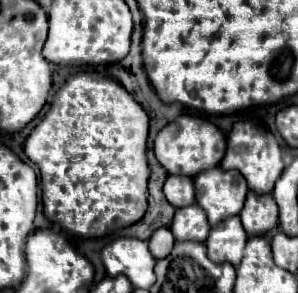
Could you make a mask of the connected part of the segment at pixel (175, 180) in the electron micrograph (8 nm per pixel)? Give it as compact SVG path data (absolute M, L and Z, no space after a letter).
M168 175L164 183L164 195L170 205L174 207L186 207L194 203L194 185L192 177L182 175Z

